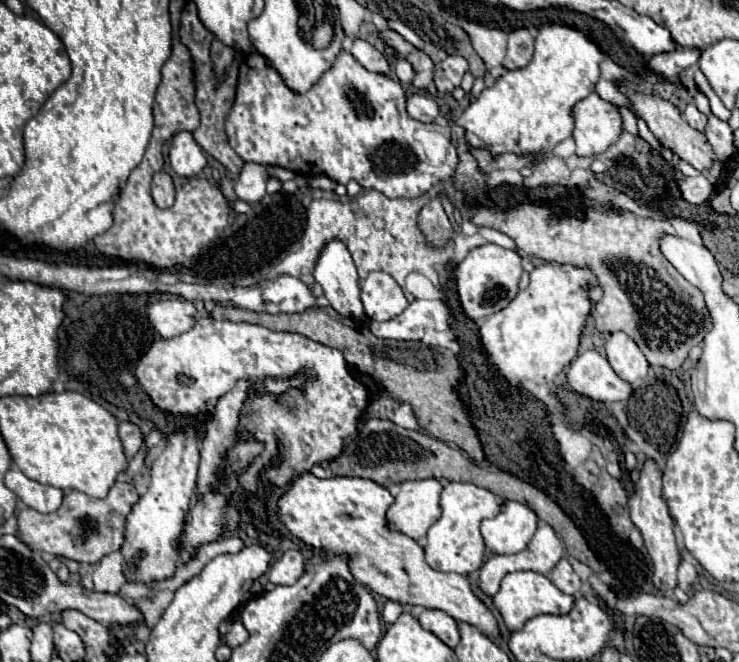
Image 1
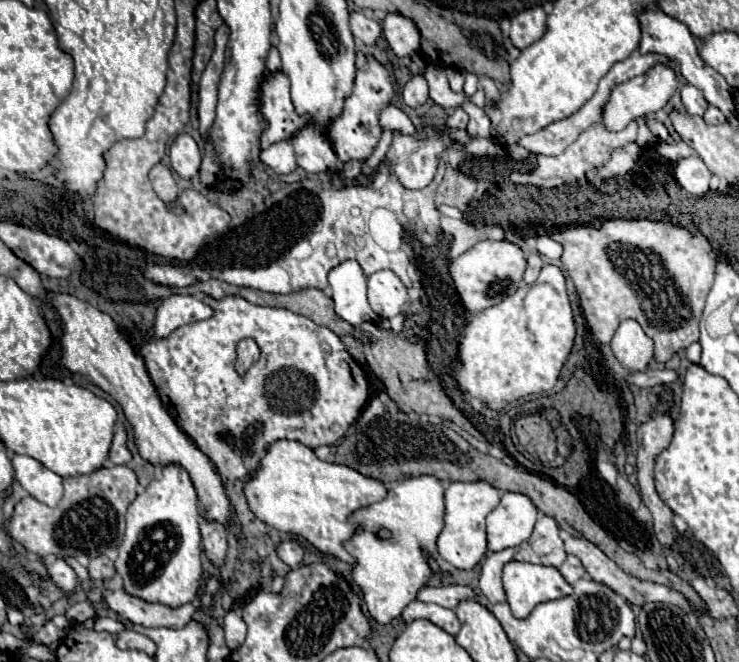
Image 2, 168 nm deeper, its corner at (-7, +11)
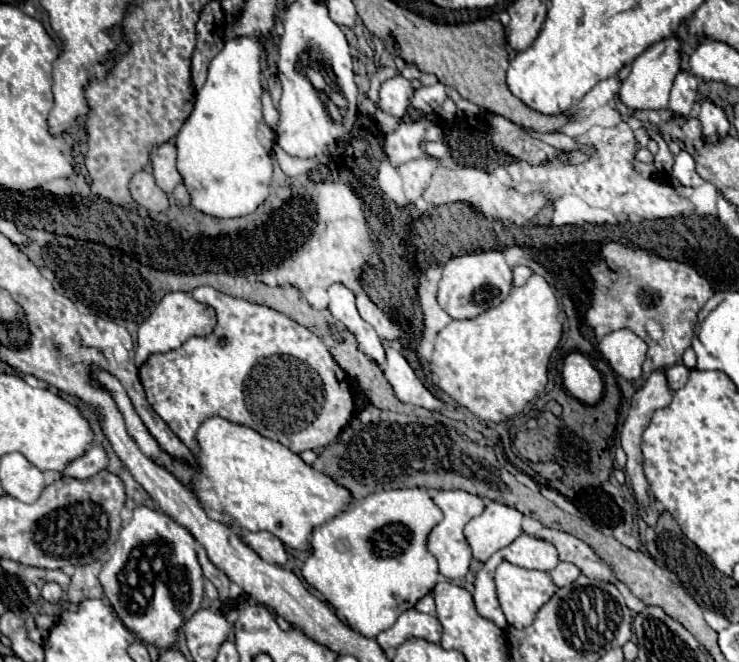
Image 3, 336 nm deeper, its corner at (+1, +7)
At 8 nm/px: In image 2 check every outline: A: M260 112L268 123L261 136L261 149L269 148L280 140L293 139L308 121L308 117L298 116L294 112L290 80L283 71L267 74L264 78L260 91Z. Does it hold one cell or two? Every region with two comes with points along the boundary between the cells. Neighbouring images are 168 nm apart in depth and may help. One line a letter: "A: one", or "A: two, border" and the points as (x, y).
A: one

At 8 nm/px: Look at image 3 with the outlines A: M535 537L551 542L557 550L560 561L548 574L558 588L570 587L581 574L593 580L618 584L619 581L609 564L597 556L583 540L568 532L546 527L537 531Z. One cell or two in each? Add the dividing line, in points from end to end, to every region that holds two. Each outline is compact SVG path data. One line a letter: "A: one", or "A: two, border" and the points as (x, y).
A: two, border (560, 561), (569, 561), (582, 573)

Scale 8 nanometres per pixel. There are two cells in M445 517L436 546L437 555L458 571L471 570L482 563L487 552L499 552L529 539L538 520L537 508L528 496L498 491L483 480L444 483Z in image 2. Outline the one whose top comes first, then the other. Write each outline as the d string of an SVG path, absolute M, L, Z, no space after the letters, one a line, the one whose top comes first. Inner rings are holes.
M483 480L473 482L446 481L444 483L445 517L436 546L437 555L458 571L471 570L482 563L488 552L486 517L500 501L501 492Z
M502 491L497 508L486 517L488 552L499 552L525 542L537 520L537 508L528 496Z

